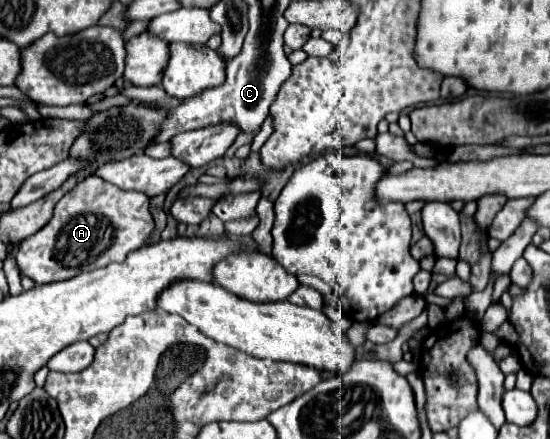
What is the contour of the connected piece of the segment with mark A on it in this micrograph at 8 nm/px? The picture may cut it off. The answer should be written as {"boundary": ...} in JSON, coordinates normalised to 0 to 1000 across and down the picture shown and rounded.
{"boundary":[[[167,399],[145,412],[124,444],[109,453],[109,462],[102,462],[98,494],[91,499],[87,513],[80,513],[73,526],[36,549],[29,567],[29,595],[36,617],[47,631],[62,636],[65,645],[116,640],[116,636],[138,631],[142,622],[193,608],[204,595],[225,595],[233,576],[262,558],[262,549],[273,540],[276,526],[280,526],[280,499],[273,490],[273,453],[262,440],[222,435],[211,421],[189,412],[185,403]]]}

